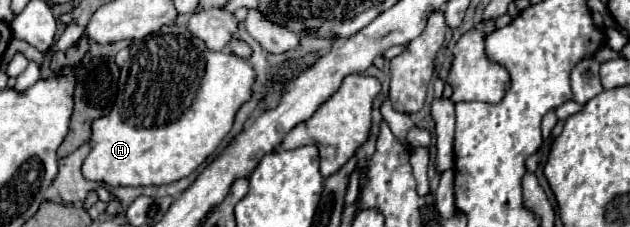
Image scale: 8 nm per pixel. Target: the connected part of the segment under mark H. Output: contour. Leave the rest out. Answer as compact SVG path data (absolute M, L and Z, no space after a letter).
M166 25L130 45L130 59L122 73L122 87L112 111L92 123L92 149L82 163L82 175L110 187L166 185L188 177L222 143L234 123L238 107L250 99L256 73L234 53L210 51L186 27Z

